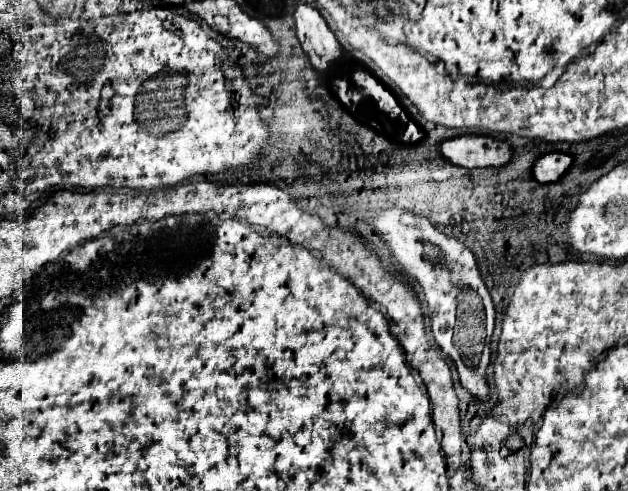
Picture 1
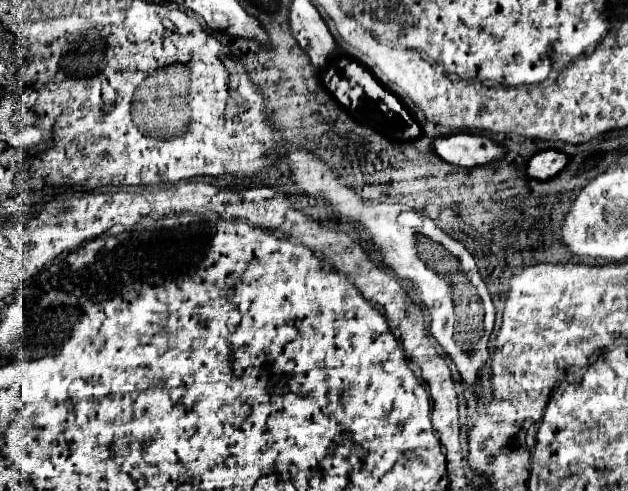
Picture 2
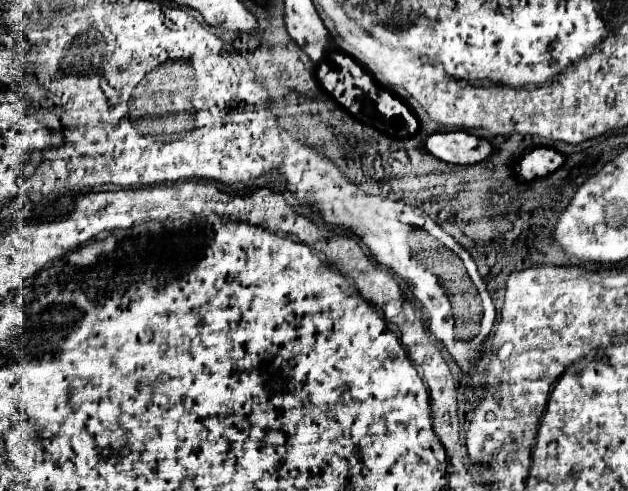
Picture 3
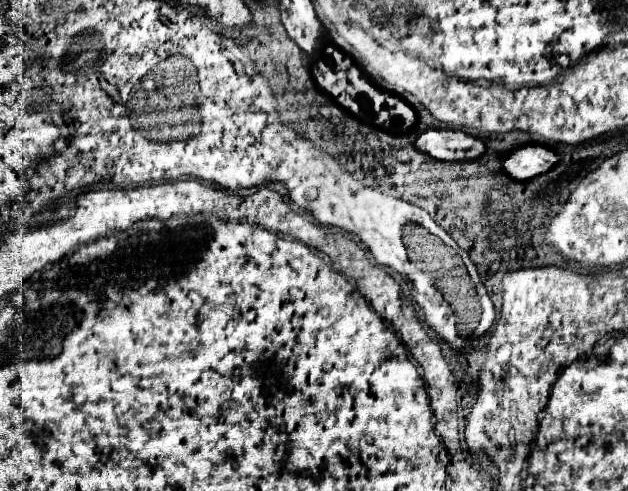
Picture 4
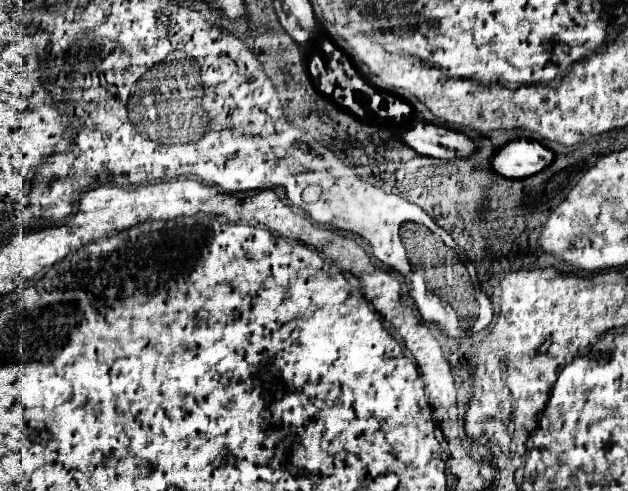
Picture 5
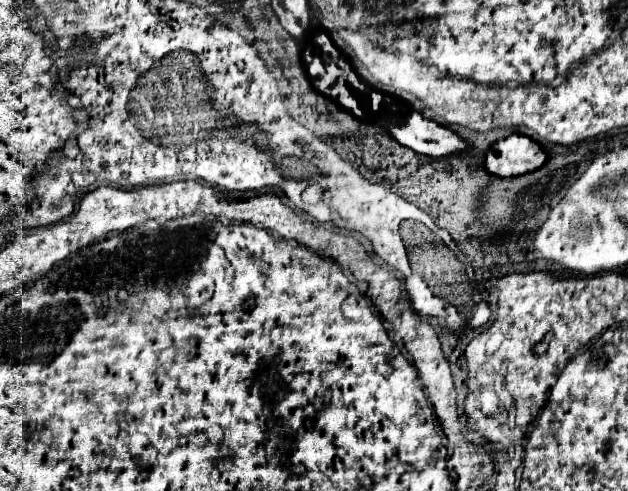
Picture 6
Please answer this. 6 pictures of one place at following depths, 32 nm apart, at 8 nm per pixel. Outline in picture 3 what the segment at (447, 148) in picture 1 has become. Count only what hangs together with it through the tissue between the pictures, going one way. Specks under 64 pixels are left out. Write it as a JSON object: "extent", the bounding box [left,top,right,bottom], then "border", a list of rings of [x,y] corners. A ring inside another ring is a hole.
{"extent":[424,130,492,164],"border":[[[464,130],[426,134],[424,148],[438,160],[450,164],[476,164],[492,154],[488,140],[472,136]]]}

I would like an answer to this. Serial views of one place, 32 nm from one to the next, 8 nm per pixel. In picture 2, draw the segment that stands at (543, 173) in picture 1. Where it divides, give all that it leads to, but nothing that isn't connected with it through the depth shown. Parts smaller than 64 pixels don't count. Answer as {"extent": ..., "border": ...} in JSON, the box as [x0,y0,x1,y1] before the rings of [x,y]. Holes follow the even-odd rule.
{"extent":[524,150,568,180],"border":[[[542,150],[542,152],[532,154],[524,162],[524,174],[528,178],[548,180],[548,176],[556,176],[556,172],[560,172],[560,168],[564,168],[566,162],[568,162],[566,154],[558,150]]]}

